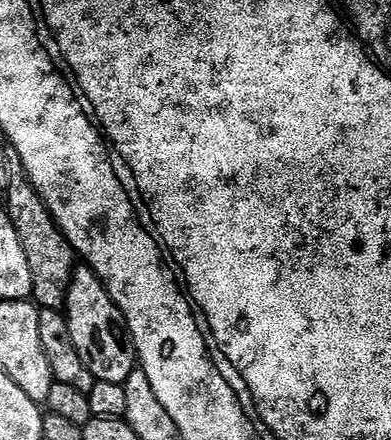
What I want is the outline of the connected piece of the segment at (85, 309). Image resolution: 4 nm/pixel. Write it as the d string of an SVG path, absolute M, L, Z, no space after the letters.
M87 265L77 266L72 274L70 293L64 302L64 314L68 316L70 337L74 337L74 346L82 361L86 361L86 369L94 373L96 381L114 381L122 383L130 373L137 370L136 347L132 343L132 334L128 332L128 323L124 315L114 305L104 282L97 277L94 269Z

